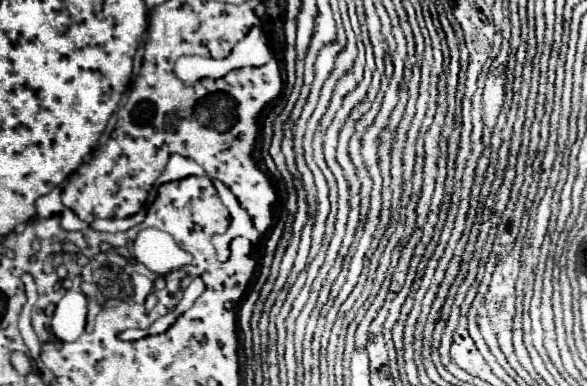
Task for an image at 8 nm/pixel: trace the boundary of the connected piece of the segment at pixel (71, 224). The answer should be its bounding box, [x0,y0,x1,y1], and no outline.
[60,209,88,231]

